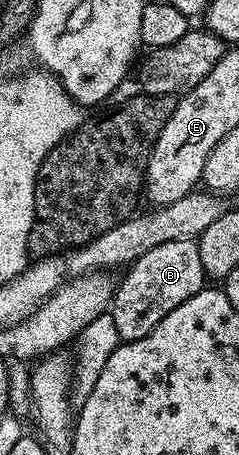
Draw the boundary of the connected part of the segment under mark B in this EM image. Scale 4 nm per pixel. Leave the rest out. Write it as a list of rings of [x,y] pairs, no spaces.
[[[195,238],[154,245],[154,249],[142,253],[142,257],[135,259],[124,273],[124,280],[115,284],[110,313],[125,343],[146,337],[166,313],[174,313],[182,301],[194,297],[194,293],[206,287],[199,242]]]

